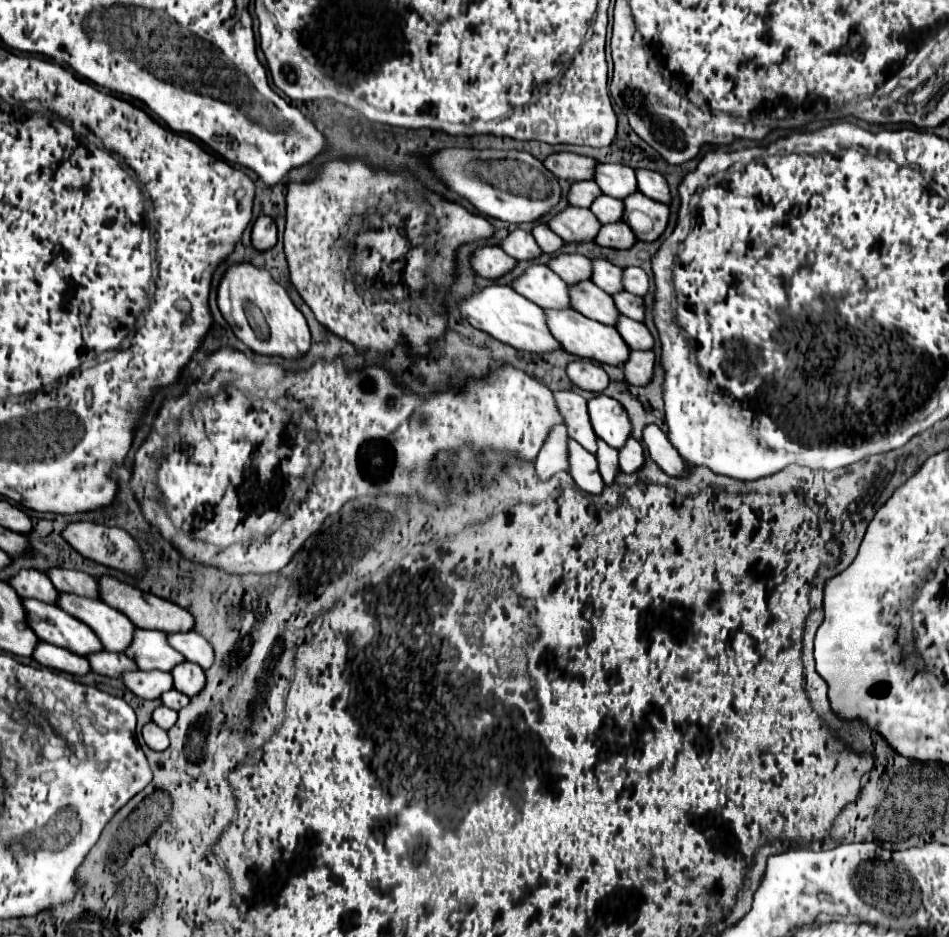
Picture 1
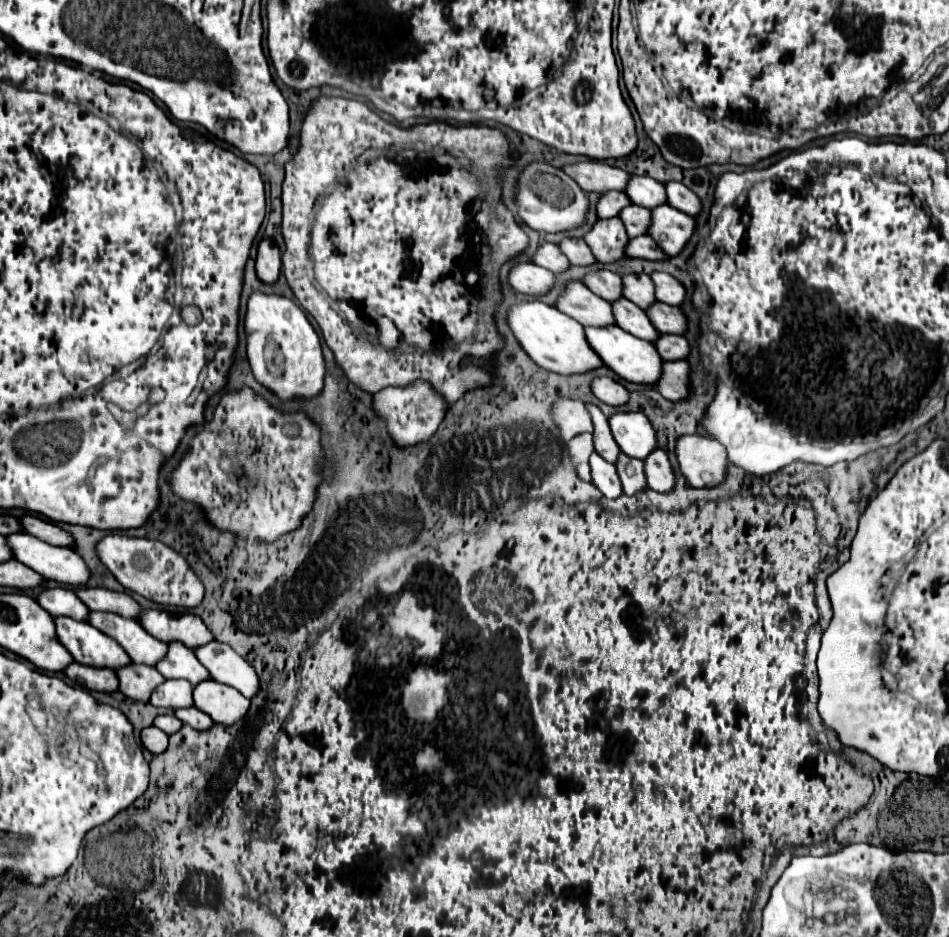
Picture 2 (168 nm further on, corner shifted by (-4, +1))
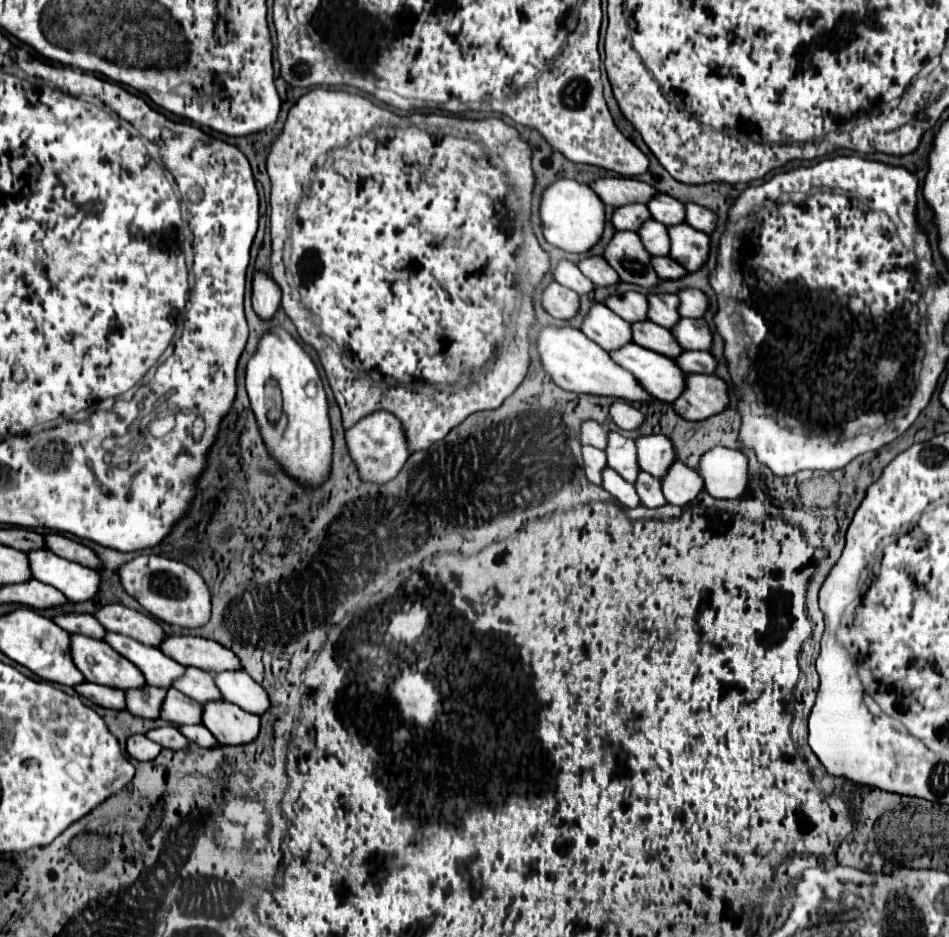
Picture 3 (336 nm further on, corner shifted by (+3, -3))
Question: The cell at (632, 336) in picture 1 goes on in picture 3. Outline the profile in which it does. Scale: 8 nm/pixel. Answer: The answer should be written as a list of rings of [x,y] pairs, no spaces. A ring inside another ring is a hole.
[[[683,352],[677,360],[675,360],[685,372],[693,372],[693,374],[715,374],[715,368],[717,368],[717,360],[713,354],[709,352]]]

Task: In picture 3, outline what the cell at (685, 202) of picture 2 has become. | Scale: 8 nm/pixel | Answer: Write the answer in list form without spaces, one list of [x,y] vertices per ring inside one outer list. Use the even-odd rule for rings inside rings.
[[[685,204],[685,208],[687,208],[685,222],[695,230],[711,234],[717,228],[717,214],[713,214],[713,210],[705,210],[703,206],[697,206],[697,204]]]

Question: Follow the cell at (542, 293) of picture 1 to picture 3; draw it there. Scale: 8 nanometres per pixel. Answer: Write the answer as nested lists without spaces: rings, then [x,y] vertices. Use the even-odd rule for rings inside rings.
[[[595,304],[581,326],[583,334],[597,342],[603,350],[613,352],[621,346],[633,342],[631,324],[625,322],[621,316],[613,314],[605,304]]]

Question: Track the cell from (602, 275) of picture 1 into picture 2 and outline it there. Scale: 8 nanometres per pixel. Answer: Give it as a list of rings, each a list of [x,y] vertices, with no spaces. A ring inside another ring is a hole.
[[[648,274],[622,276],[622,296],[640,308],[648,308],[656,298],[652,292],[652,280]]]

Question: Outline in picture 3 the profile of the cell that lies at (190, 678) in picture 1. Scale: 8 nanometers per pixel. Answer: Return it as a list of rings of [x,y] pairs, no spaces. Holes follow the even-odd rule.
[[[223,700],[207,702],[203,706],[203,724],[221,746],[239,746],[249,744],[257,738],[261,718]]]

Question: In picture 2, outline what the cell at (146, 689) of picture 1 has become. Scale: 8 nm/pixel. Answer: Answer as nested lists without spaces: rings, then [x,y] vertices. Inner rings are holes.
[[[164,680],[150,696],[152,706],[160,708],[184,708],[192,706],[192,684],[184,680]]]

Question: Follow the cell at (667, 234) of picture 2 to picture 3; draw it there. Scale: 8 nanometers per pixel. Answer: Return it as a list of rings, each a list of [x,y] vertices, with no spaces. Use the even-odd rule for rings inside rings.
[[[689,224],[669,226],[671,258],[685,270],[697,272],[709,260],[711,238],[705,232],[697,232]]]

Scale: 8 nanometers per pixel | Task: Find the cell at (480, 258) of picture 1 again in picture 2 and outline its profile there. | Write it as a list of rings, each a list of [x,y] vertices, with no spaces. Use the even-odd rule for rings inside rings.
[[[514,262],[508,274],[508,284],[528,296],[540,296],[554,284],[554,274],[532,262]]]

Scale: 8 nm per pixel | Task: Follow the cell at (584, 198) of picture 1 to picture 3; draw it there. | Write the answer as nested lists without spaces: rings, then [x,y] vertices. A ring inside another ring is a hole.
[[[629,204],[629,206],[617,208],[611,220],[617,230],[637,232],[637,226],[641,226],[641,222],[645,222],[645,218],[651,218],[649,208],[645,204]]]

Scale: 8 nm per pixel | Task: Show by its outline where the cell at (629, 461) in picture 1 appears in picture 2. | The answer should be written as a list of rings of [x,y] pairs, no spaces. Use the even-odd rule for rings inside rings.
[[[656,448],[648,458],[644,458],[644,476],[648,488],[656,492],[670,492],[674,488],[674,472],[664,450]]]

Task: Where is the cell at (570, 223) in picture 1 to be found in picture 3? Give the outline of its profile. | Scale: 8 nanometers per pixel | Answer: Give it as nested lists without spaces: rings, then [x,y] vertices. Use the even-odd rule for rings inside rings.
[[[615,232],[613,240],[605,248],[605,260],[621,280],[645,290],[661,284],[661,278],[649,264],[649,258],[651,254],[641,246],[641,238],[637,238],[635,232]]]

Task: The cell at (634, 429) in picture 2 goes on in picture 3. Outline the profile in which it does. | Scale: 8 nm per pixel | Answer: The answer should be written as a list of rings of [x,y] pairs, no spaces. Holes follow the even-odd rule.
[[[643,436],[635,440],[637,444],[637,456],[641,470],[649,472],[655,478],[663,478],[665,470],[673,466],[673,460],[677,460],[677,454],[673,450],[673,440],[665,436]]]

